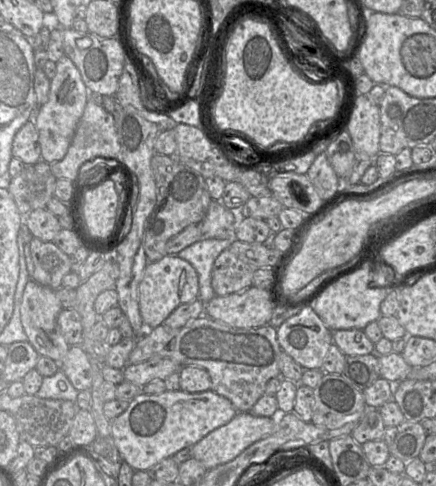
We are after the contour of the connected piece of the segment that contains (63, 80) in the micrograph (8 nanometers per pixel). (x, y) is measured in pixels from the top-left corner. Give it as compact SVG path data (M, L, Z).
M66 55L56 62L56 74L50 81L48 100L38 107L33 116L40 138L41 160L49 164L62 160L66 155L89 100L89 90L77 67Z

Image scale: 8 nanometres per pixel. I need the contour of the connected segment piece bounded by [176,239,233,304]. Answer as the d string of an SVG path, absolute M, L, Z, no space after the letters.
M201 239L176 254L179 258L189 262L196 270L199 280L198 298L204 304L216 296L211 286L213 264L220 253L228 249L232 241L225 239Z

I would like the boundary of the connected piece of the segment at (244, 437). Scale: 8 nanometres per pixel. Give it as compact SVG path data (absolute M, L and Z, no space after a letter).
M238 412L227 424L208 433L191 447L191 457L200 461L207 470L232 461L254 442L275 432L271 417L254 416L250 412Z

